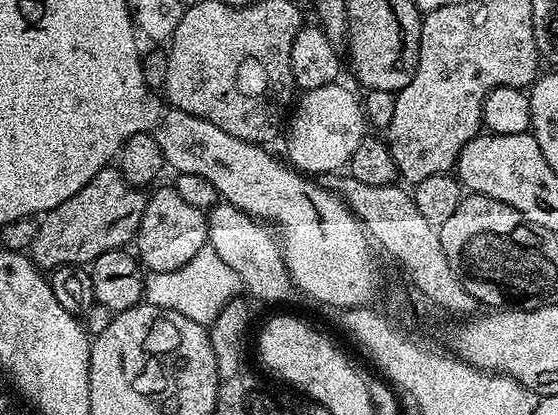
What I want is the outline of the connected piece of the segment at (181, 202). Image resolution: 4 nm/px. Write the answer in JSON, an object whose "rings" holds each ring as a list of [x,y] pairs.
{"rings":[[[174,186],[158,188],[148,195],[145,214],[133,244],[139,247],[137,256],[147,272],[172,272],[185,266],[185,262],[189,262],[189,258],[193,258],[193,254],[208,243],[207,217],[204,209],[189,206],[189,202],[177,194]]]}

